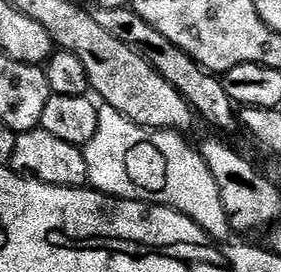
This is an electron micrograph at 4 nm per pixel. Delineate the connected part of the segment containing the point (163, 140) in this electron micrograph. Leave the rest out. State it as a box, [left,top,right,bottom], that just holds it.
[83,105,232,241]

